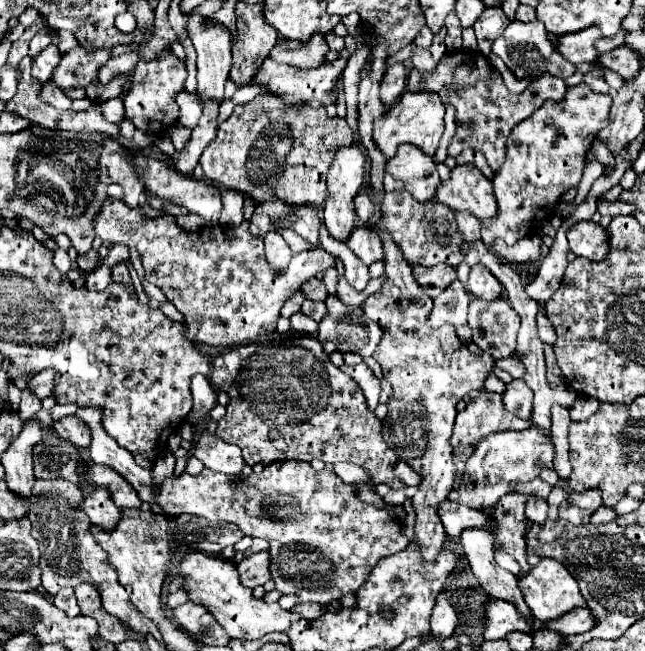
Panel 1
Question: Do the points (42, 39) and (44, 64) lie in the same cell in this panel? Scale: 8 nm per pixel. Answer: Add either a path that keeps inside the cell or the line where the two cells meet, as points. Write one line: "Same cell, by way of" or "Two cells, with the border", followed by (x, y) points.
Two cells, with the border (32, 59), (36, 58), (37, 54), (40, 54), (47, 46), (49, 46), (49, 44), (52, 43)

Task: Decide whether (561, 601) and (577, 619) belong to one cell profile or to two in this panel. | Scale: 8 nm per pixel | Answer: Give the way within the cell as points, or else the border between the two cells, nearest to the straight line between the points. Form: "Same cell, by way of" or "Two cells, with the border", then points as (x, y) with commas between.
Two cells, with the border (546, 623), (549, 623), (554, 619), (559, 619), (560, 617), (562, 617), (562, 615), (568, 614), (571, 610), (580, 609), (580, 607), (586, 607)

